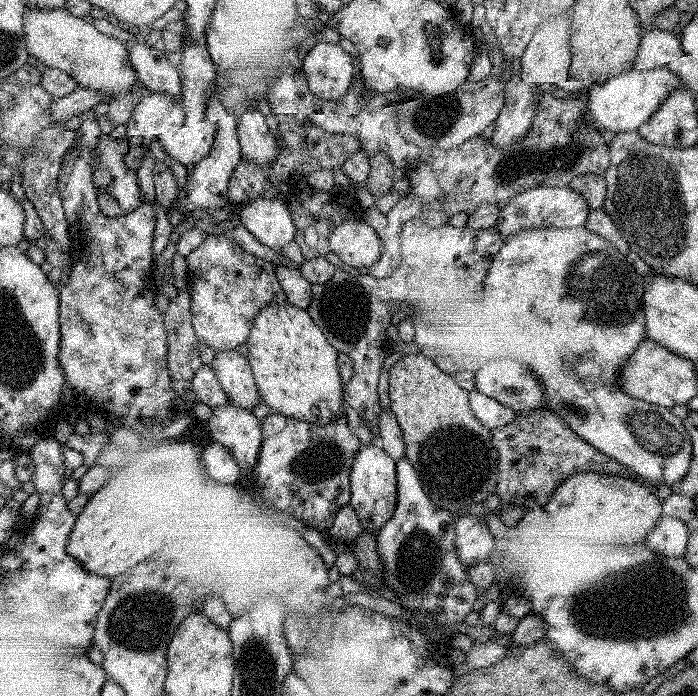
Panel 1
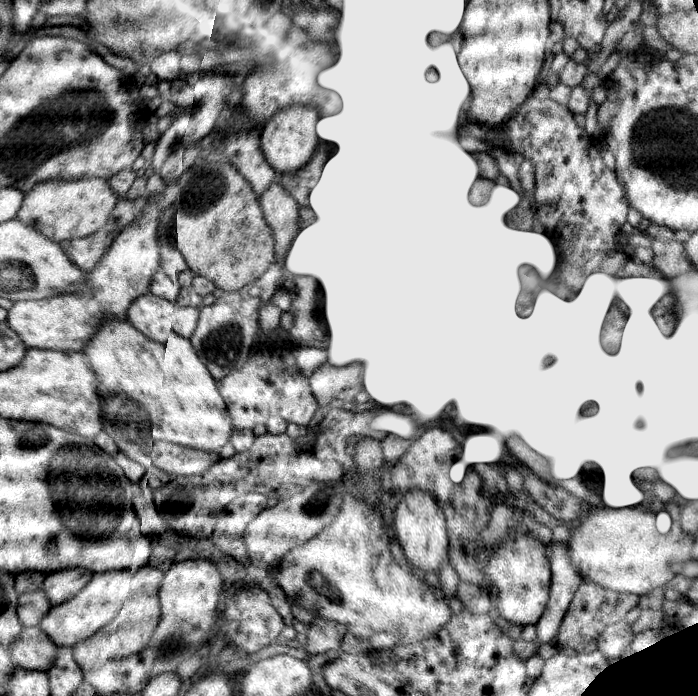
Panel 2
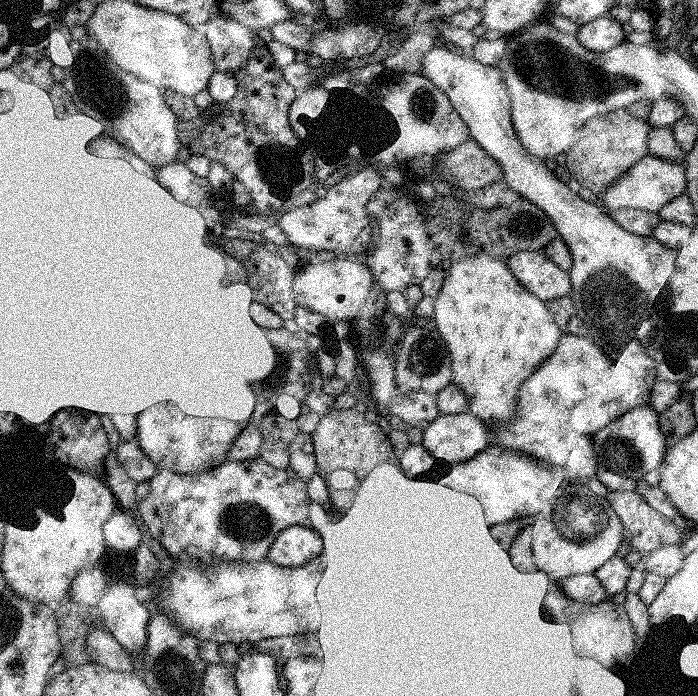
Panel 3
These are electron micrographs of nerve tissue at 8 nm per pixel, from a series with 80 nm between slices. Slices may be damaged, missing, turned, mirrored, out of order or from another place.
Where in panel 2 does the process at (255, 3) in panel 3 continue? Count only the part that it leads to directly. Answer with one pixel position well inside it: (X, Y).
(564, 578)

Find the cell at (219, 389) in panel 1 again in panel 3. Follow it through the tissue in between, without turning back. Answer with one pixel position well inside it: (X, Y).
(137, 464)

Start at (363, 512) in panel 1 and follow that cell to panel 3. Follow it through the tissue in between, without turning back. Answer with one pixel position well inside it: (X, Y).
(297, 545)

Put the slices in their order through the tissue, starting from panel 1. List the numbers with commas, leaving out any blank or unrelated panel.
1, 2, 3

